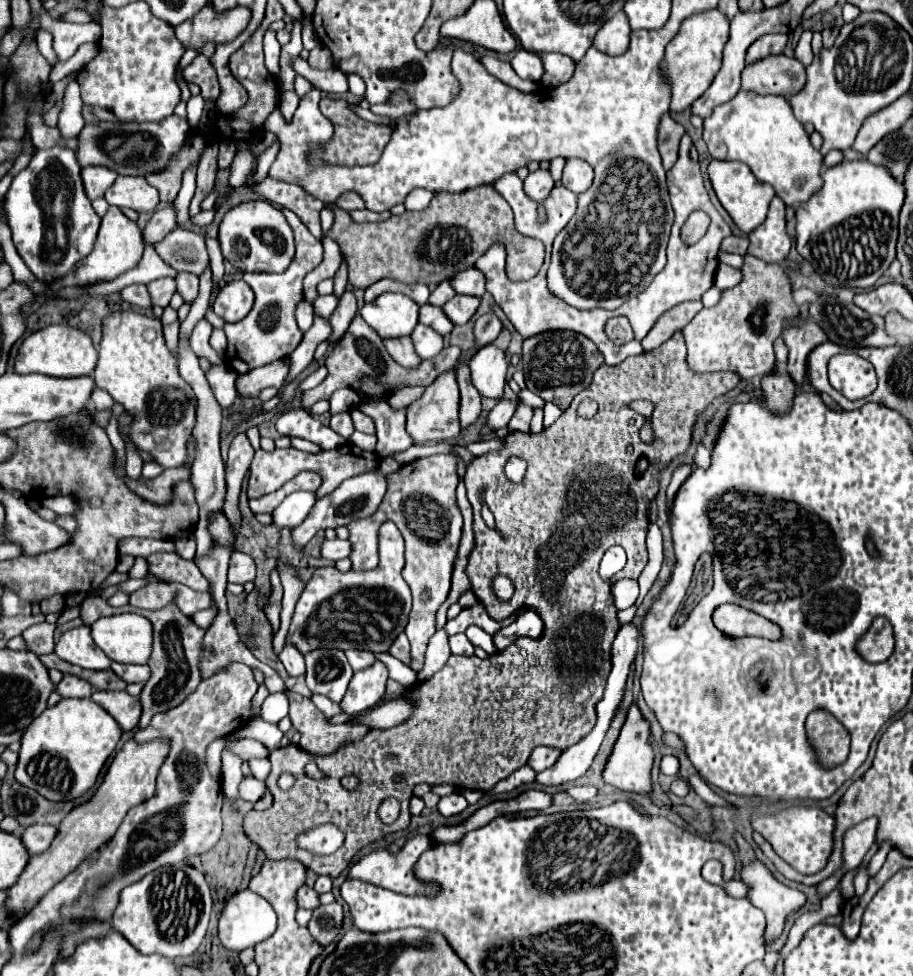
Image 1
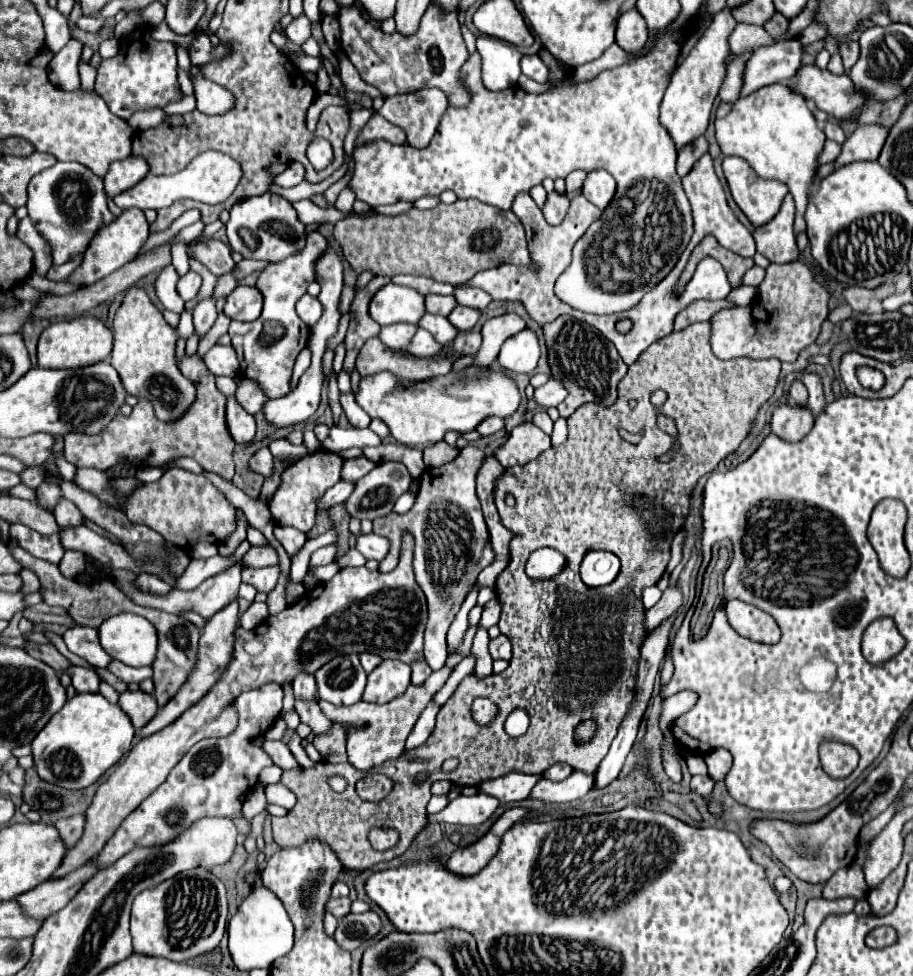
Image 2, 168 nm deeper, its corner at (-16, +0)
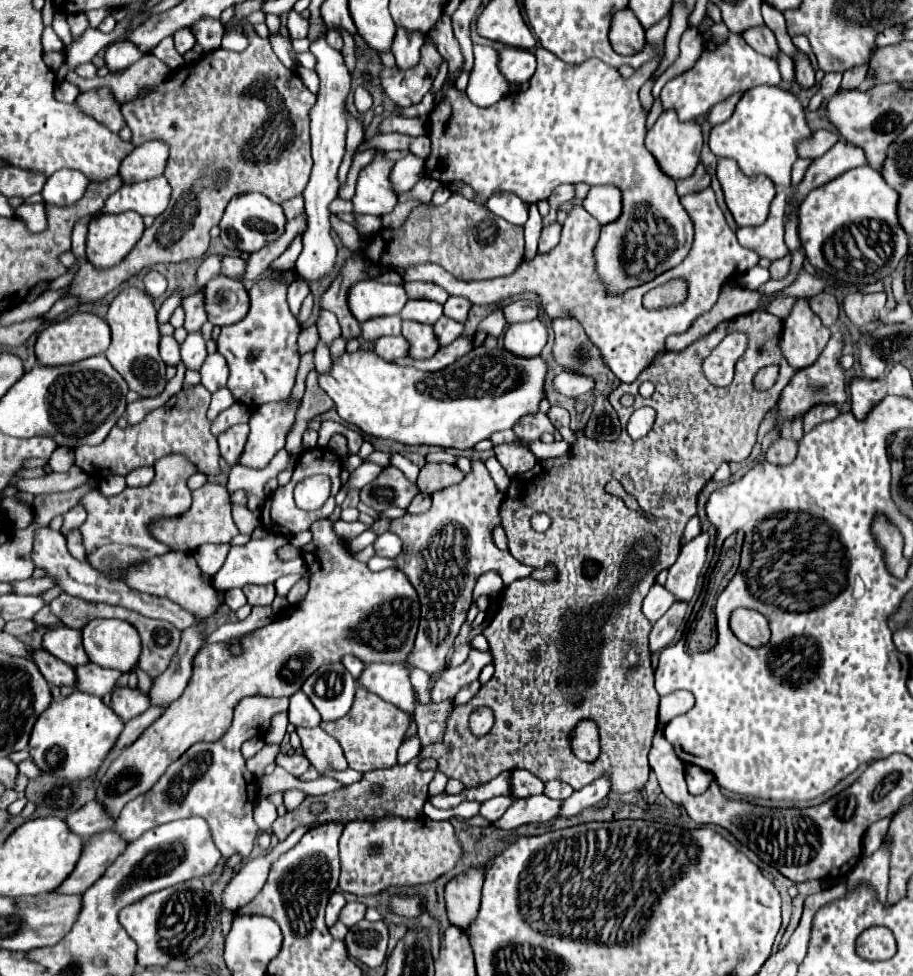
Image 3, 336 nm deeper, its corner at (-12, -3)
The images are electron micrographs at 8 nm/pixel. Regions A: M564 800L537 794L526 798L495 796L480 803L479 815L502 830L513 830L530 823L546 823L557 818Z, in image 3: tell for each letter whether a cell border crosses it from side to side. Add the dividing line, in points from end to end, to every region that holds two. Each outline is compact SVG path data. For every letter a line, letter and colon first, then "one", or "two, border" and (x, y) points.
A: two, border (515, 798), (504, 811), (495, 823)

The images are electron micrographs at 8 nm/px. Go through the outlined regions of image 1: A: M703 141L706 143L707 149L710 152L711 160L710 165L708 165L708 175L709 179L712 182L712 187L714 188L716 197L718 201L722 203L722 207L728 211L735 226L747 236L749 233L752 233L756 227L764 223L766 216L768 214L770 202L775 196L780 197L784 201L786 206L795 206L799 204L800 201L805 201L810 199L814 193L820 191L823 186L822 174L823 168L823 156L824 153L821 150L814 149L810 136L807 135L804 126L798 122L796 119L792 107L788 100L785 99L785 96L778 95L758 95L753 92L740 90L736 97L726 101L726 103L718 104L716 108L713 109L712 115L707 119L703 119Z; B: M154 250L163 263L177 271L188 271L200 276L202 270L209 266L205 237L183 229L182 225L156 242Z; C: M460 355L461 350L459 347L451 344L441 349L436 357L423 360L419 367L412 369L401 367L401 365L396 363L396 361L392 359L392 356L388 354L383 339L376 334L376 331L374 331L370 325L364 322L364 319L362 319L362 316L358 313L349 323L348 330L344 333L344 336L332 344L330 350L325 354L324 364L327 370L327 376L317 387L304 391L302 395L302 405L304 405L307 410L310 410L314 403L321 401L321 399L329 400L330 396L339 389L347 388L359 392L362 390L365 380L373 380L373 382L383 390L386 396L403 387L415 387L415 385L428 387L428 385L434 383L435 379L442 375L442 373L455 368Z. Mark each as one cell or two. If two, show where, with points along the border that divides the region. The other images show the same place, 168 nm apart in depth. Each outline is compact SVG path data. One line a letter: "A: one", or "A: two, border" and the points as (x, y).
A: two, border (711, 158), (743, 162), (761, 181), (767, 182), (771, 186), (775, 195)
B: one
C: one

